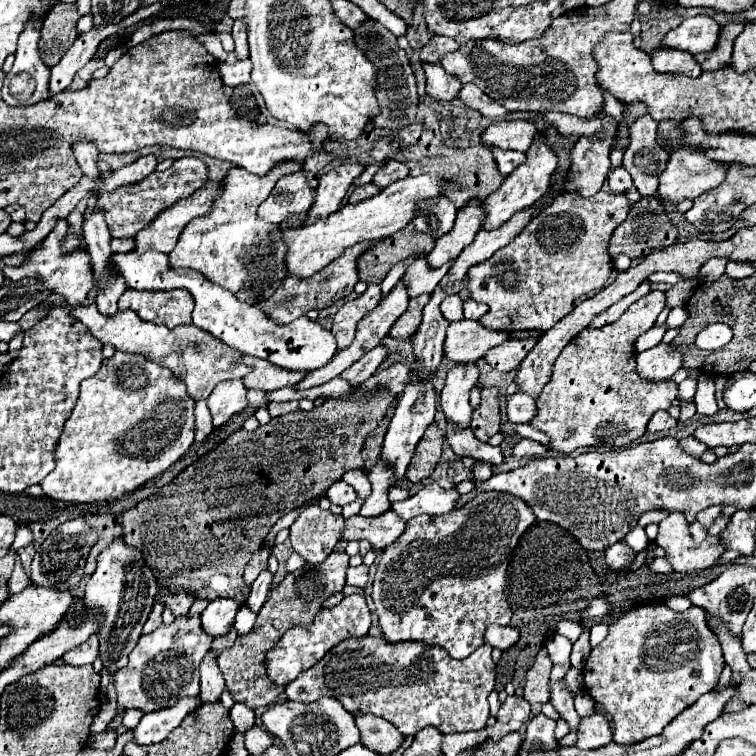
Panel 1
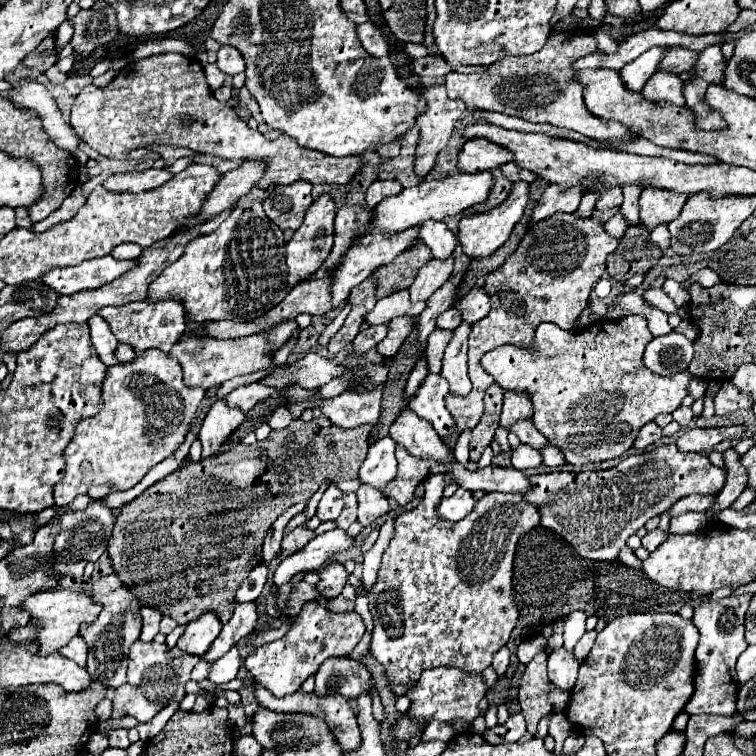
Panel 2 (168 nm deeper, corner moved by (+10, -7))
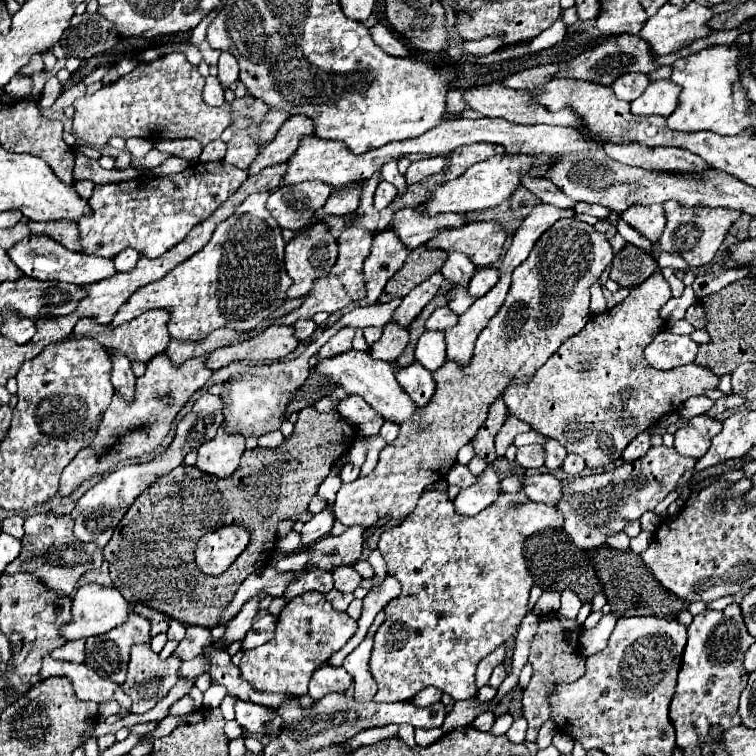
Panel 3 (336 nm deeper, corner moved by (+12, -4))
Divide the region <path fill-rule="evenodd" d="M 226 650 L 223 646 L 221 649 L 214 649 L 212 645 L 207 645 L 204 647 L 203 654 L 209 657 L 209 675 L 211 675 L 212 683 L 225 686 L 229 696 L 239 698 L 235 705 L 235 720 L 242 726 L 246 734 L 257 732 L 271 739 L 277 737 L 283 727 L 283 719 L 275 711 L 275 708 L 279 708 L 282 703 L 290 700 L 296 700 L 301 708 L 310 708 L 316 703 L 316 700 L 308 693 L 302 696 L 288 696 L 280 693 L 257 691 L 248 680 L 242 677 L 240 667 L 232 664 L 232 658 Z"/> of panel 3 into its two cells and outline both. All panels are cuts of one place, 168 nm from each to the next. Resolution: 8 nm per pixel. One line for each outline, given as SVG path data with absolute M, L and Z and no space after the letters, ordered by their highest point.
M212 645L204 647L203 654L209 657L209 675L212 683L226 687L229 696L237 696L243 702L260 704L267 708L279 708L285 701L296 700L301 708L310 708L316 700L308 693L302 696L288 696L280 693L257 691L245 680L240 667L232 664L232 658L225 647L214 649Z
M238 700L235 714L236 722L242 726L246 734L257 732L272 739L277 737L283 727L283 719L275 708Z

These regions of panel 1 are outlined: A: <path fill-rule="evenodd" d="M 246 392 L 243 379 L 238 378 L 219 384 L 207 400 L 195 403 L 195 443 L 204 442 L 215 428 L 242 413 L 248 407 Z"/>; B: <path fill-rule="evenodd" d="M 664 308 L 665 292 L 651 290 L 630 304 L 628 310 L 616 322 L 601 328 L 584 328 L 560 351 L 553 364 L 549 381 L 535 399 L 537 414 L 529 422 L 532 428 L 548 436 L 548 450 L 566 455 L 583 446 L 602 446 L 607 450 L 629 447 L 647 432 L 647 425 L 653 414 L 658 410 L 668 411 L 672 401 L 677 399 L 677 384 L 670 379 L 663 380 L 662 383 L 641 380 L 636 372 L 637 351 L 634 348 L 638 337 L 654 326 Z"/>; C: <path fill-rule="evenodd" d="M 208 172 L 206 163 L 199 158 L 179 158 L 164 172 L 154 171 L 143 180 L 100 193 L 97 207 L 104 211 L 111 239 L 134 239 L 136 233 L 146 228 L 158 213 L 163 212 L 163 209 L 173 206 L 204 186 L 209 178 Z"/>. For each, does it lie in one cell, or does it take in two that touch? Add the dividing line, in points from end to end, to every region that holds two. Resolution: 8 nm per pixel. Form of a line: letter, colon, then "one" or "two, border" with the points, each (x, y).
A: two, border (206, 400), (210, 418), (215, 427)
B: one
C: one

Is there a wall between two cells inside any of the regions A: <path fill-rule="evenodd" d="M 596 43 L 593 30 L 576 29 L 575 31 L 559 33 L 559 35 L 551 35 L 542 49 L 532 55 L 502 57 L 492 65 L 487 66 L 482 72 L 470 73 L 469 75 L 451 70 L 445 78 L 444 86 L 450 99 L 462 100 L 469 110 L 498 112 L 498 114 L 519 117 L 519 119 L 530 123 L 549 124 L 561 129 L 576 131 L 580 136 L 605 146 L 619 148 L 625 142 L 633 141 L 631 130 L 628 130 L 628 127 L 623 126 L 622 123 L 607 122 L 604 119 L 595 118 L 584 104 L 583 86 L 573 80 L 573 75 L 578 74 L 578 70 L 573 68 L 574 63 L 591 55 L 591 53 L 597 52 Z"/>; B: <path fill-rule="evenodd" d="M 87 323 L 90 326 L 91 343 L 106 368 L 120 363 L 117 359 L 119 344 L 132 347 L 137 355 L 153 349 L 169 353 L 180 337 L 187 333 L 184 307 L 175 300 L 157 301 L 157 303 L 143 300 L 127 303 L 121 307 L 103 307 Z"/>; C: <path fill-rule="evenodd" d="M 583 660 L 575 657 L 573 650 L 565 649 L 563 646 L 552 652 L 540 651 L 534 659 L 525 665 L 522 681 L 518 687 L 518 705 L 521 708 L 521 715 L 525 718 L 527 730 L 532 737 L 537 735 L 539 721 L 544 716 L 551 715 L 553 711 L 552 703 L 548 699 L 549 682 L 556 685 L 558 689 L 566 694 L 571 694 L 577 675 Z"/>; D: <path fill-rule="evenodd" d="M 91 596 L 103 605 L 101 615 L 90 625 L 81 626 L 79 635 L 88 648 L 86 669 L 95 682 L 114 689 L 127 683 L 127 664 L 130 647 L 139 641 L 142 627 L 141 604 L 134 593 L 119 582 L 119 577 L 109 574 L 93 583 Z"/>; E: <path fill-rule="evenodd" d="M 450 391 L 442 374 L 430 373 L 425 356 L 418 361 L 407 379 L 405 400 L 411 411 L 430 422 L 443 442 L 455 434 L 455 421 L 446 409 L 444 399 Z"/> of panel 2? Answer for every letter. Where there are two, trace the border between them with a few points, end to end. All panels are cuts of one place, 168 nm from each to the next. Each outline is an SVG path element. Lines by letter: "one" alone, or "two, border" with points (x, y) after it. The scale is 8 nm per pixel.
A: one
B: two, border (97, 313), (109, 328), (119, 343)
C: two, border (549, 652), (546, 659), (546, 674), (549, 681)
D: one
E: two, border (428, 371), (418, 386), (408, 400)

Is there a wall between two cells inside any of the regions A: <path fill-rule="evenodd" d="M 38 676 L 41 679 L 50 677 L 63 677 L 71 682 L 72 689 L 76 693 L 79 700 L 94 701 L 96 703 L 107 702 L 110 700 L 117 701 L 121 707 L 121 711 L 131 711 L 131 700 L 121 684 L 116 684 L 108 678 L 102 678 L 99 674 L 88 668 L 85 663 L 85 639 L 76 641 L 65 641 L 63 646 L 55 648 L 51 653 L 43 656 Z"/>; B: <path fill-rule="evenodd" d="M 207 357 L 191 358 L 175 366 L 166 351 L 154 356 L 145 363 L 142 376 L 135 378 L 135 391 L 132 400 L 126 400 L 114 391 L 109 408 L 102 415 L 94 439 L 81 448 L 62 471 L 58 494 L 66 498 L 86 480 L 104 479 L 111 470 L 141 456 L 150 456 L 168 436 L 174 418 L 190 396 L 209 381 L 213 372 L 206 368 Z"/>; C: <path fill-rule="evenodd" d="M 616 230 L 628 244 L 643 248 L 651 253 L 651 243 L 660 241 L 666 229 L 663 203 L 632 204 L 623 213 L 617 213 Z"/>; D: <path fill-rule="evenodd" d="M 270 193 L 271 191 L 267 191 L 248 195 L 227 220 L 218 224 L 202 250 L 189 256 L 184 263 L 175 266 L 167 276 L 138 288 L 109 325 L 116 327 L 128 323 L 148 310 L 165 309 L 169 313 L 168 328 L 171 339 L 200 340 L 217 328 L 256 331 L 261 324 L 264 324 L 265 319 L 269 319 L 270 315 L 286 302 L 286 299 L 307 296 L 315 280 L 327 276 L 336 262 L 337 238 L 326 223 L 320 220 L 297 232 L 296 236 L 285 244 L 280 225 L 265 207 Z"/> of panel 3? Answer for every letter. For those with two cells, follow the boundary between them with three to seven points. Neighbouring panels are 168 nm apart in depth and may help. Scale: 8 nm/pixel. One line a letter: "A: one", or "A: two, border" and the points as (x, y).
A: two, border (51, 653), (56, 659), (84, 663)
B: one
C: two, border (622, 213), (623, 219), (650, 243)
D: two, border (285, 244), (283, 263), (285, 272), (292, 281), (285, 292), (287, 298)

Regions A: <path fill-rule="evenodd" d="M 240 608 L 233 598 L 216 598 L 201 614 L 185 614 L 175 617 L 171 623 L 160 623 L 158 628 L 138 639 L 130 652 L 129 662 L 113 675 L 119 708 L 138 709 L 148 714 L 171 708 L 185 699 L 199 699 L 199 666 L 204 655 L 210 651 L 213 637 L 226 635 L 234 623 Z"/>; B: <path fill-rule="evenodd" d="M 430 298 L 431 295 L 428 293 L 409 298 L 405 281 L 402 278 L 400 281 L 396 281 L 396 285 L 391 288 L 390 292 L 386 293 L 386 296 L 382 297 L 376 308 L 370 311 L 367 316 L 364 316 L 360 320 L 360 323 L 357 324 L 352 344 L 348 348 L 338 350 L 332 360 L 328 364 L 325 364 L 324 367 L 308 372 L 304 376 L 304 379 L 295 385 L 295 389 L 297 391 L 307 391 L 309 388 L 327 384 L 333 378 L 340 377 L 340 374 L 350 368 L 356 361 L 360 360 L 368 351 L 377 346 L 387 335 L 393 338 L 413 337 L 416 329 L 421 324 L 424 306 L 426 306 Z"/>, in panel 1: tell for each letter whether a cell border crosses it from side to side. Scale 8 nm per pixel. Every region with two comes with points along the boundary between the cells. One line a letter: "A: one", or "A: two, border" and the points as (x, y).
A: two, border (201, 614), (201, 627), (213, 636)
B: two, border (410, 298), (404, 311), (389, 328), (389, 334)

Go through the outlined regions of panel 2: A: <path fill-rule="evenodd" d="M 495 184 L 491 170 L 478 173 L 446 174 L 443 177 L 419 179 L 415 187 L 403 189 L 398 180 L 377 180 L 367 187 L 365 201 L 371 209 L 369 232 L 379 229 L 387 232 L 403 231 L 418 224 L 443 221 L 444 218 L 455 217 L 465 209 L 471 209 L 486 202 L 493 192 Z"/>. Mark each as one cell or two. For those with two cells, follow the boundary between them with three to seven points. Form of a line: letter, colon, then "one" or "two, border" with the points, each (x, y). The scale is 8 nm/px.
A: two, border (403, 190), (398, 194), (384, 198), (371, 210)

